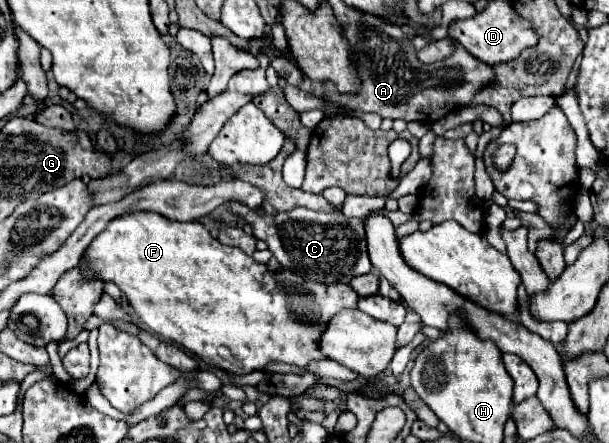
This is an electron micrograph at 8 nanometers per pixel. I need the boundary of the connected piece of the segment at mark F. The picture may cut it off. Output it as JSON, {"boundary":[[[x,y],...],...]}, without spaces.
{"boundary":[[[132,212],[110,220],[106,232],[84,252],[82,264],[100,280],[114,282],[128,298],[142,322],[164,340],[182,344],[208,366],[222,372],[244,376],[264,370],[270,362],[294,364],[306,368],[314,360],[324,360],[320,336],[332,316],[344,308],[356,308],[358,294],[348,284],[320,284],[304,280],[300,274],[280,268],[270,272],[266,264],[256,262],[240,248],[222,246],[200,222],[172,222],[156,212]]]}

